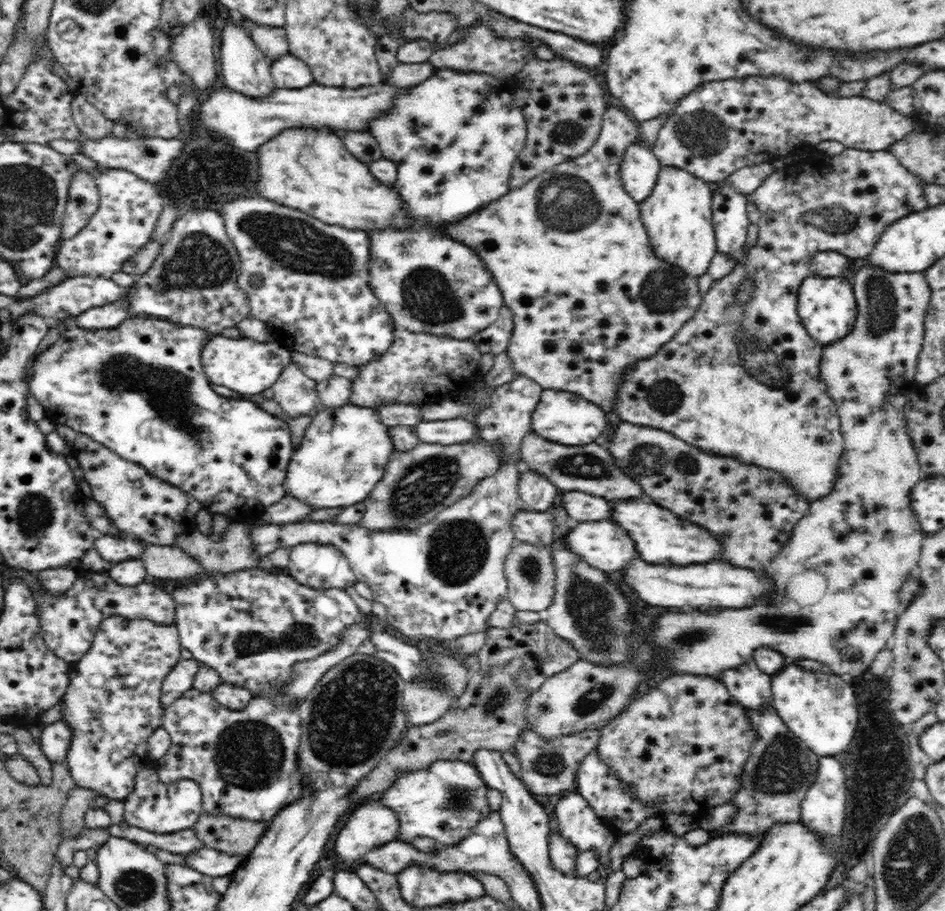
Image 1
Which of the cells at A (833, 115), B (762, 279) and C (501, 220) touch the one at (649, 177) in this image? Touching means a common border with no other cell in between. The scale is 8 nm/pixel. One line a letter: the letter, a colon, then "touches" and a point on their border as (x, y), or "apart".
A: touches (656, 157)
B: apart
C: touches (621, 177)

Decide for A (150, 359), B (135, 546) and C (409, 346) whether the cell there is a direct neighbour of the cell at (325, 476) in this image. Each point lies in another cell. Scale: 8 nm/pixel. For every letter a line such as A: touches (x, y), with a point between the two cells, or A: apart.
A: touches (285, 473)
B: apart
C: touches (363, 406)

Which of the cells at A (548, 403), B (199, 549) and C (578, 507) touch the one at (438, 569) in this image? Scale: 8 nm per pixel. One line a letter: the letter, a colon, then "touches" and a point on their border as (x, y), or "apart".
A: touches (534, 410)
B: touches (251, 543)
C: apart

